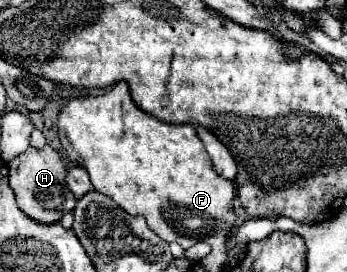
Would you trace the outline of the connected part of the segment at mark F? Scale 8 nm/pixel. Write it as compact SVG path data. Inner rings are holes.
M117 82L101 96L71 98L63 104L57 120L59 142L67 160L83 166L89 172L91 184L97 192L109 196L119 208L131 216L143 216L147 226L165 242L177 242L191 248L205 240L213 250L225 250L225 234L235 226L235 184L215 174L211 160L191 124L167 124L139 110L131 100L127 82Z

